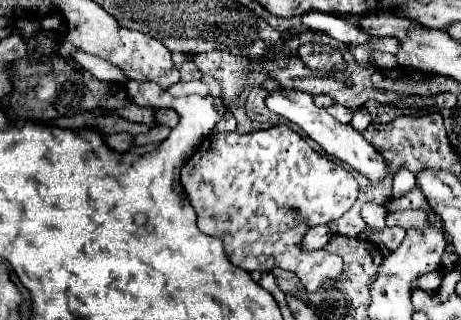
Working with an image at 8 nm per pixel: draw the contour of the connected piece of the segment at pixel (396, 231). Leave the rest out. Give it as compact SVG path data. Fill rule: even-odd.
M365 227L365 231L361 231L357 235L359 239L371 241L371 243L383 243L385 247L389 247L391 251L403 241L405 237L405 229L401 227L383 227L383 229L373 229L373 227Z

